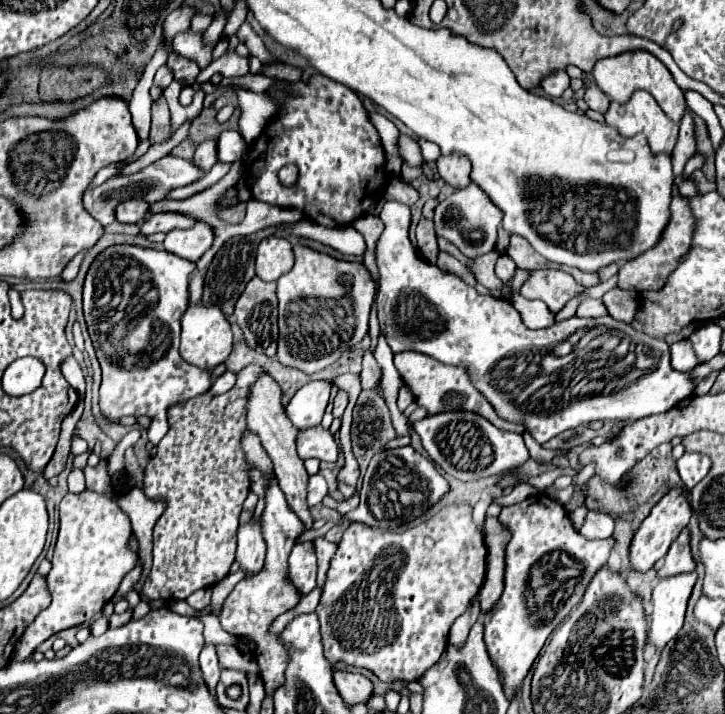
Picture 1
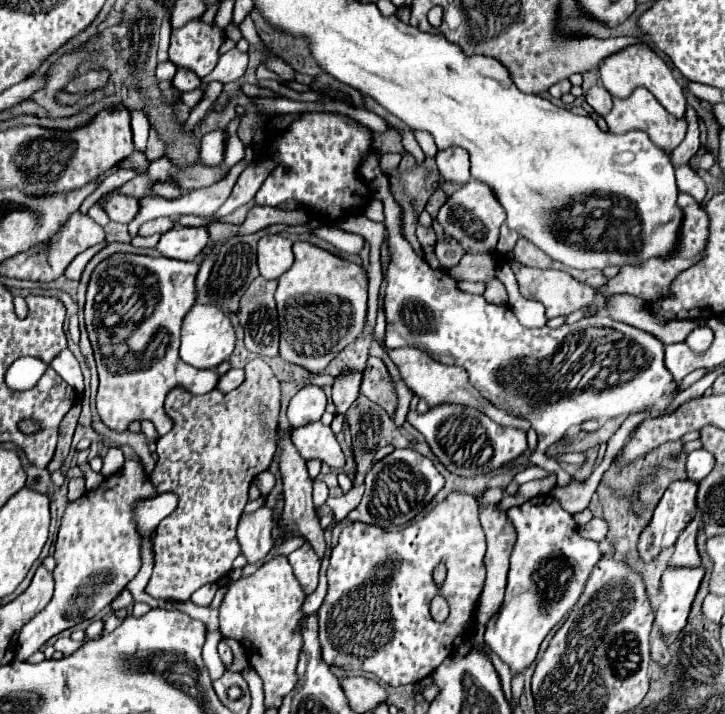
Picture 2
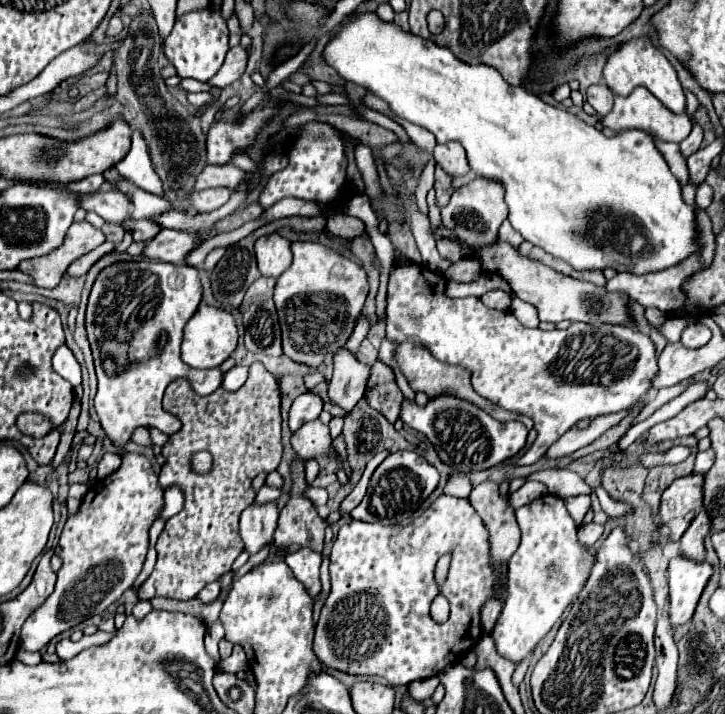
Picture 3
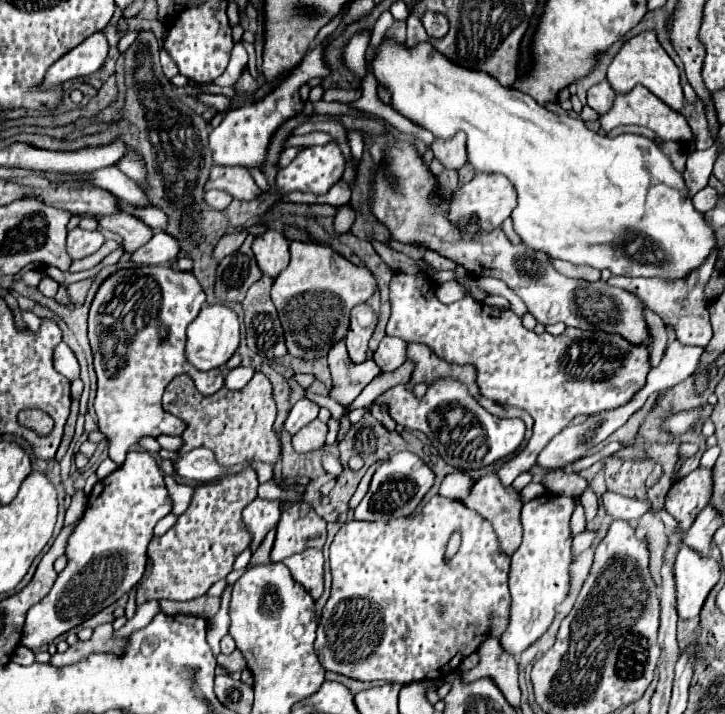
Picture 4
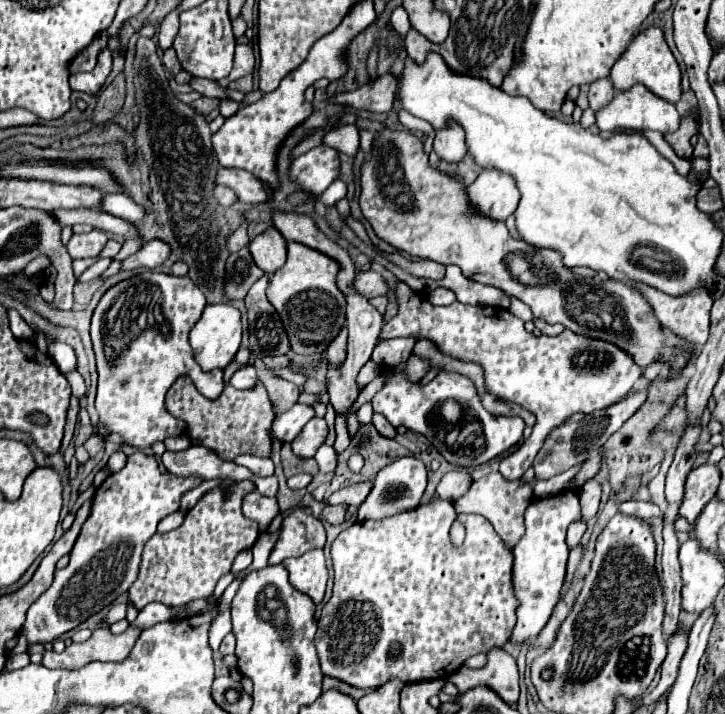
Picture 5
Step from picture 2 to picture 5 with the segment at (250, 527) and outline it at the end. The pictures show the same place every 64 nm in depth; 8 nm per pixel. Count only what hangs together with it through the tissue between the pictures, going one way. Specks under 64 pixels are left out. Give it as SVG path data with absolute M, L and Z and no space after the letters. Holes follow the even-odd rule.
M252 492L250 496L246 496L246 500L242 504L242 512L246 518L250 518L252 522L258 524L260 534L264 534L268 530L270 522L280 514L278 500L260 496L258 492Z

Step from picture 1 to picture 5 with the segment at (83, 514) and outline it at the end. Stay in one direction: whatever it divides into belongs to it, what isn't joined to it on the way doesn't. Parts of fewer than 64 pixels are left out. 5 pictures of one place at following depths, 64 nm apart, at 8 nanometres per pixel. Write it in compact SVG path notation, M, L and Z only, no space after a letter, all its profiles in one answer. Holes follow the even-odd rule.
M132 452L128 456L126 466L120 472L110 474L94 492L92 498L92 510L86 522L82 524L82 530L70 550L70 564L62 570L56 570L54 582L44 592L38 602L34 602L28 608L28 616L22 628L22 634L26 636L28 644L40 644L40 642L54 642L58 636L74 630L78 624L88 620L92 614L98 614L102 608L110 606L120 594L128 592L128 588L134 584L140 572L140 558L142 558L142 548L144 544L154 536L158 522L176 512L180 506L180 496L182 492L198 486L202 480L196 476L180 478L174 474L164 474L158 468L158 462L154 456L148 456L144 452Z

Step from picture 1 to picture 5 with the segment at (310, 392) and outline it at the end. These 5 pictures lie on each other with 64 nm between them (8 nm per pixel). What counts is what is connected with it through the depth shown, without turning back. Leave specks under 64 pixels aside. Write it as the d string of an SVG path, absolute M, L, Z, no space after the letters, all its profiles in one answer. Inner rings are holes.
M296 402L288 412L276 416L272 436L280 438L282 442L292 442L298 436L298 432L302 430L302 426L308 420L312 420L314 416L316 416L316 412L314 412L314 408L310 404Z

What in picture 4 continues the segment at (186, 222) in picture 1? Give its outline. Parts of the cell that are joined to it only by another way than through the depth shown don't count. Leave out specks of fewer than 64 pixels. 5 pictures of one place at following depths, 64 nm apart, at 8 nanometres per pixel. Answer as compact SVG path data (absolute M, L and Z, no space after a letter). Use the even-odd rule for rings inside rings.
M124 214L124 216L108 216L108 218L98 218L100 220L100 228L102 230L112 230L116 234L120 234L124 238L124 248L126 252L134 252L138 250L142 244L146 244L154 232L150 226L146 226L142 220L138 220L132 214Z

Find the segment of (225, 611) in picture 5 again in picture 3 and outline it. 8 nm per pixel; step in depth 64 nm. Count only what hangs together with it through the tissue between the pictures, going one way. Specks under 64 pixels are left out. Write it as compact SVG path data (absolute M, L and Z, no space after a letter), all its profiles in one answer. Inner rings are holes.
M220 620L216 624L212 624L206 632L206 652L214 658L214 662L218 664L220 662L220 656L218 656L218 642L224 638L225 632L220 624Z

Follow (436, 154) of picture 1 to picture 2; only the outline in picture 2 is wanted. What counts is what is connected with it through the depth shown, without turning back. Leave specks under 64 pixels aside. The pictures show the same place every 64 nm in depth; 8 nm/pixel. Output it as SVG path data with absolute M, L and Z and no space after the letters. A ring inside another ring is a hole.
M414 132L414 136L416 136L416 140L418 140L418 144L420 144L422 152L424 152L428 158L434 158L434 156L436 156L436 152L438 152L438 148L436 148L434 140L432 140L430 136L426 136L424 132Z

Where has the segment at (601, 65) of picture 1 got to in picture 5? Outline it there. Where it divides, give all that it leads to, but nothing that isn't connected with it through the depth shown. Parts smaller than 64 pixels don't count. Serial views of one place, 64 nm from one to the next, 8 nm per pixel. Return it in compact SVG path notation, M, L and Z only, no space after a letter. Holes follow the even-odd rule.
M648 28L648 30L640 32L634 38L634 42L628 44L626 52L614 62L614 66L610 70L610 80L612 80L612 84L618 92L628 90L634 84L644 84L650 92L654 92L656 96L660 96L660 98L664 98L666 102L672 102L672 104L678 104L680 96L682 96L680 68L678 68L678 62L672 56L672 52L668 50L660 28Z

